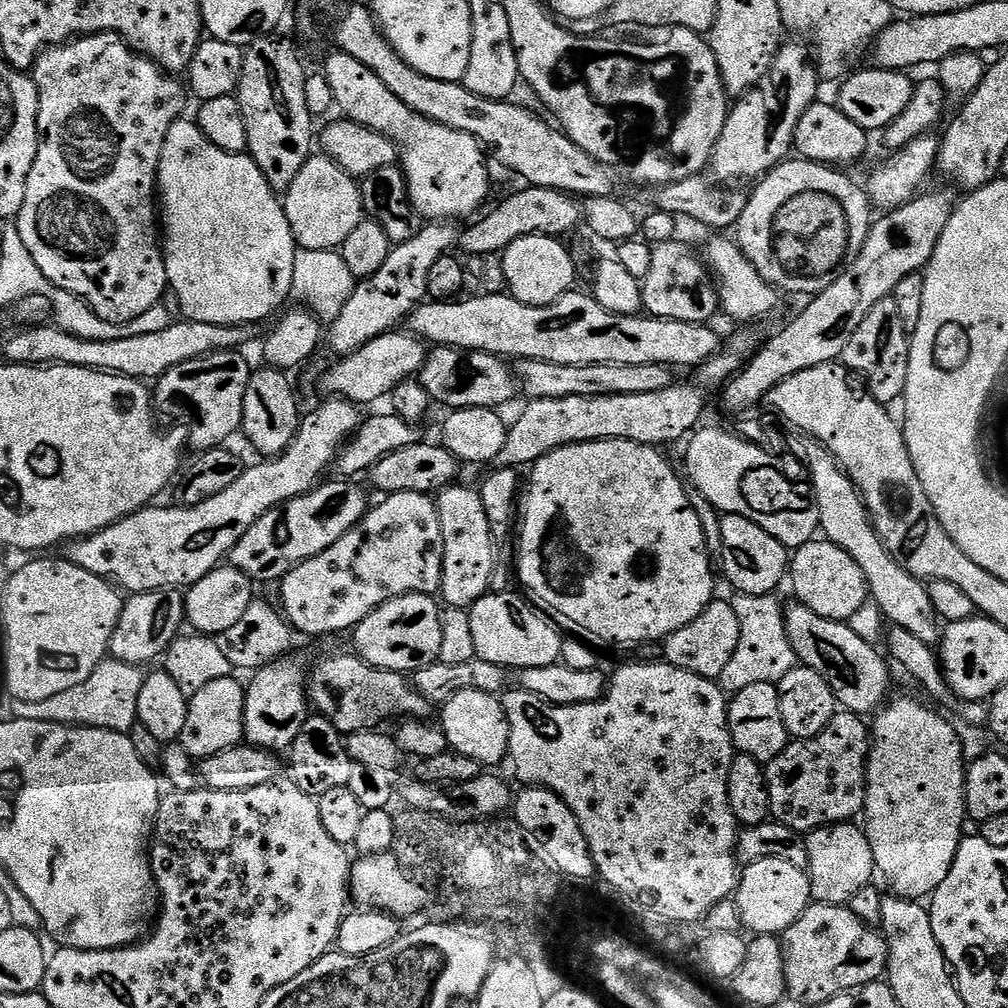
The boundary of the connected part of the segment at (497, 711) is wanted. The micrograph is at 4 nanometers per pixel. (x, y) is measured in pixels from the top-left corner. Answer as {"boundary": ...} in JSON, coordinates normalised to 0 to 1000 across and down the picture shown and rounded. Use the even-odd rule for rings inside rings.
{"boundary":[[[473,683],[458,685],[450,688],[444,698],[439,699],[438,706],[440,707],[438,708],[435,718],[439,723],[447,745],[470,752],[477,760],[496,758],[499,754],[501,757],[506,736],[506,720],[495,689]]]}

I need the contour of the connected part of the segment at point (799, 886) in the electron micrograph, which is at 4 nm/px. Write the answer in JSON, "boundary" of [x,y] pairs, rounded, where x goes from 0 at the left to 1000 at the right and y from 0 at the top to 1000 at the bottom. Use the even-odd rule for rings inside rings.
{"boundary":[[[752,851],[738,857],[734,866],[734,880],[728,889],[733,912],[738,913],[746,927],[770,929],[788,919],[792,911],[807,896],[806,873],[798,861],[780,855],[780,851]]]}

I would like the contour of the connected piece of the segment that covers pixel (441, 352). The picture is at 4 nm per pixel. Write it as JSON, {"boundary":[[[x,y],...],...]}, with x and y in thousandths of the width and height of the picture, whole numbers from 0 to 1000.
{"boundary":[[[430,344],[421,356],[415,376],[426,389],[427,397],[434,402],[441,401],[441,406],[444,407],[493,406],[500,399],[514,393],[514,373],[509,362],[501,354],[491,353],[485,349],[461,349],[459,345]]]}

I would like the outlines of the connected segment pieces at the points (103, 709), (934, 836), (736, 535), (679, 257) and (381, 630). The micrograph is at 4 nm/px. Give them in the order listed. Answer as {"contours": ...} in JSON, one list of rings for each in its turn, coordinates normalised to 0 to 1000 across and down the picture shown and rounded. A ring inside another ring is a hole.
{"contours":[[[[104,653],[85,677],[69,681],[69,685],[62,685],[62,688],[54,688],[54,692],[46,692],[42,696],[13,697],[11,709],[17,714],[41,714],[127,728],[137,716],[137,688],[143,672],[144,668],[136,660]]],[[[905,690],[887,694],[863,722],[866,736],[855,820],[867,843],[869,865],[889,880],[886,882],[924,883],[938,875],[958,825],[956,742],[942,715],[915,702]]],[[[714,512],[715,542],[718,567],[731,588],[739,591],[760,591],[769,588],[774,578],[779,578],[784,567],[784,548],[772,534],[760,530],[756,522],[735,512]]],[[[670,236],[648,245],[649,260],[645,262],[645,272],[637,280],[638,309],[662,317],[702,321],[705,313],[714,306],[714,291],[701,261],[695,255],[694,258],[690,255],[688,247],[674,240]]],[[[408,587],[372,603],[351,624],[352,650],[367,661],[398,669],[412,669],[434,658],[438,645],[438,603],[433,595],[424,587]]]]}

